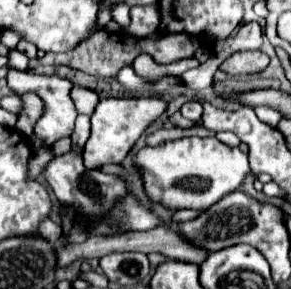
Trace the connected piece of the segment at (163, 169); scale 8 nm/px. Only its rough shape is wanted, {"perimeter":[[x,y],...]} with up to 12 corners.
{"perimeter":[[216,137],[144,147],[148,197],[208,209],[252,171]]}

